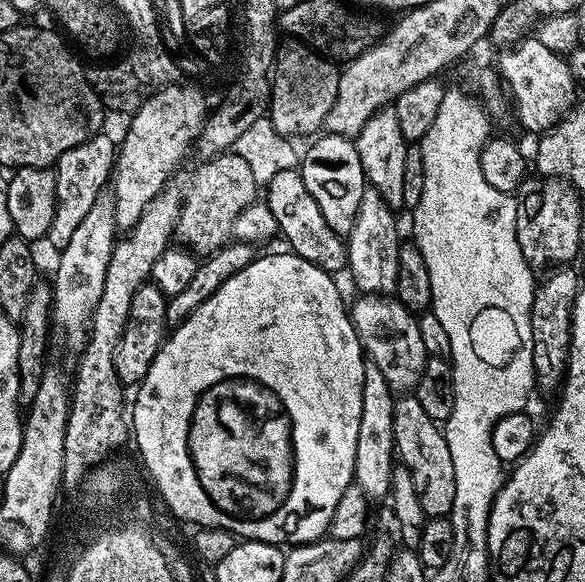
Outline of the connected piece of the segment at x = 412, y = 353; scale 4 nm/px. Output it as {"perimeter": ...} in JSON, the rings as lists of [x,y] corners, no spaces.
{"perimeter":[[[360,295],[353,306],[350,305],[350,325],[356,330],[358,345],[362,348],[365,356],[379,368],[383,378],[392,388],[395,394],[407,394],[417,387],[419,376],[425,367],[428,358],[425,345],[423,345],[418,317],[406,309],[396,298],[388,295]]]}

